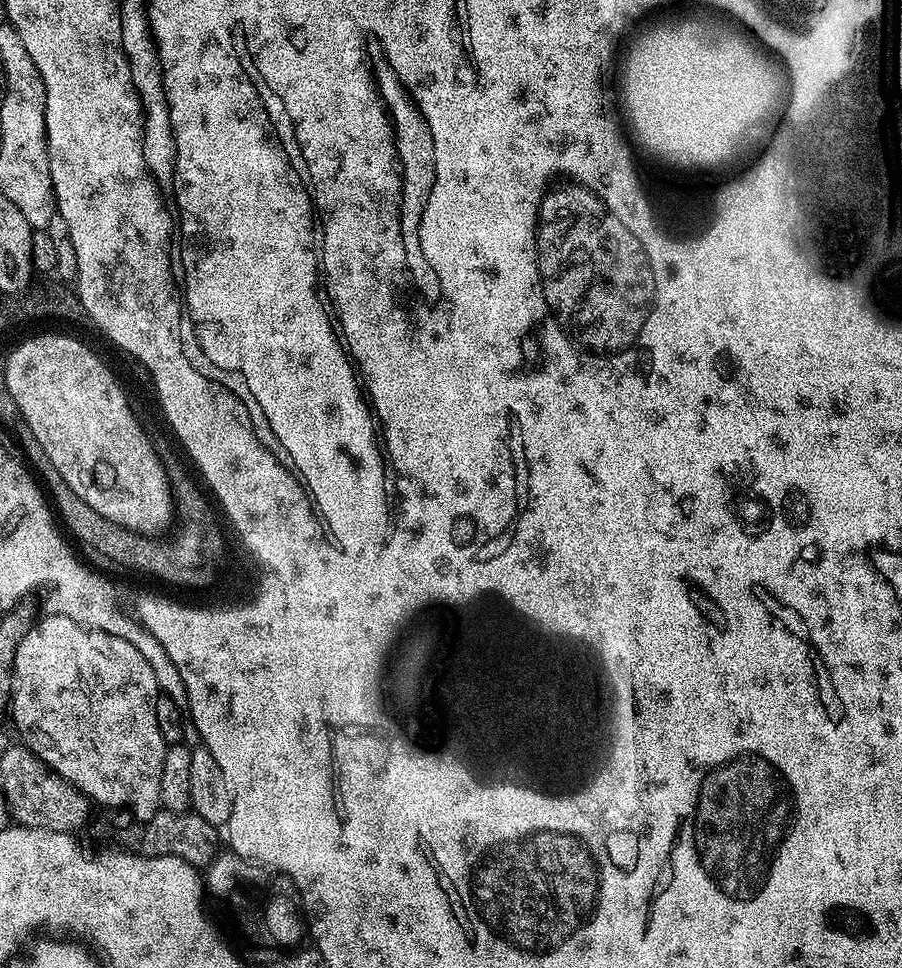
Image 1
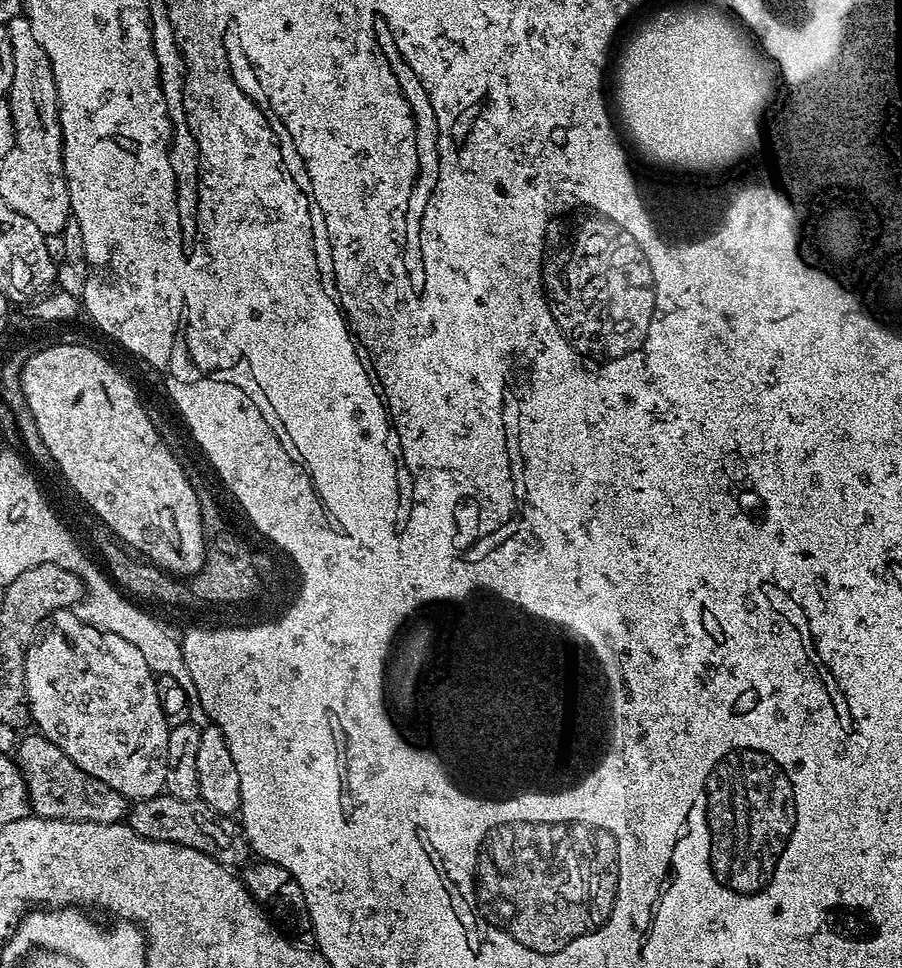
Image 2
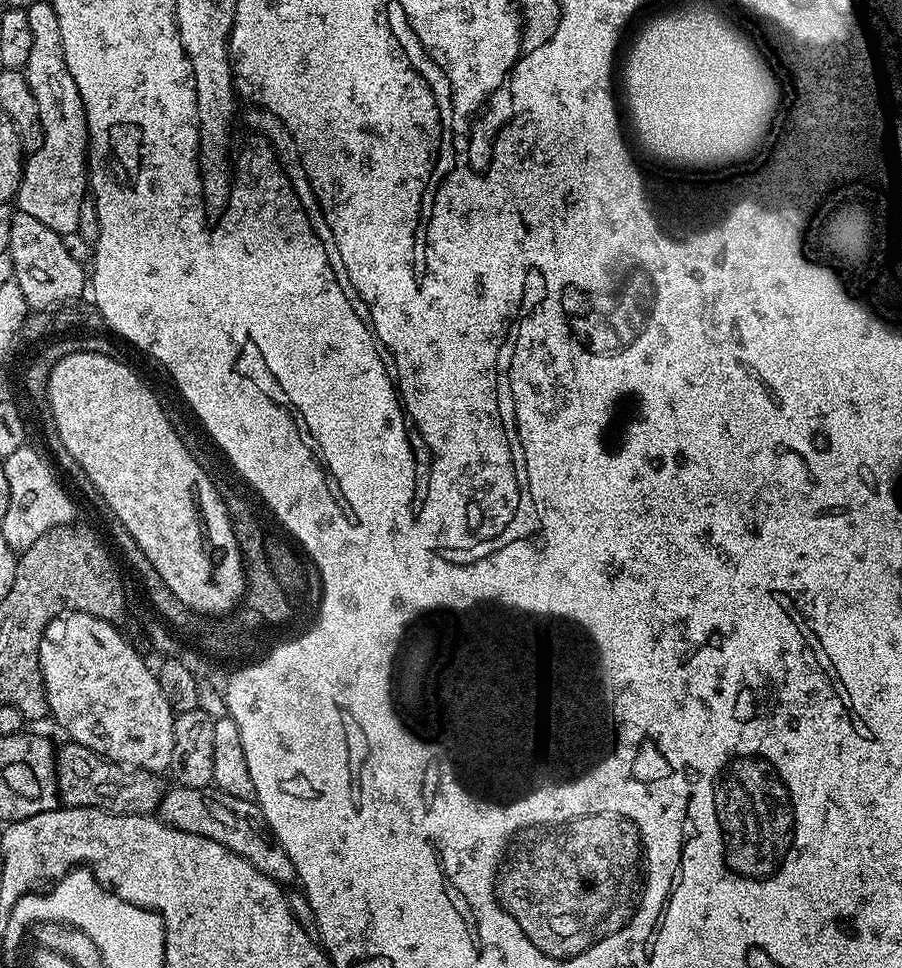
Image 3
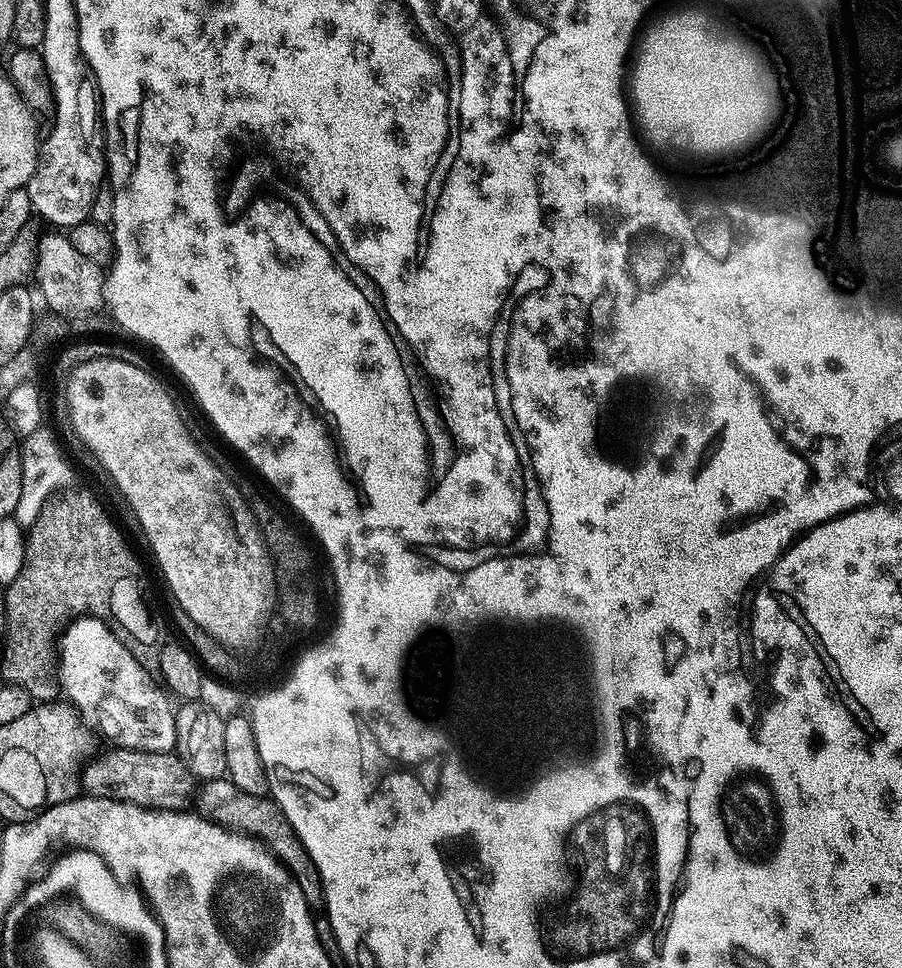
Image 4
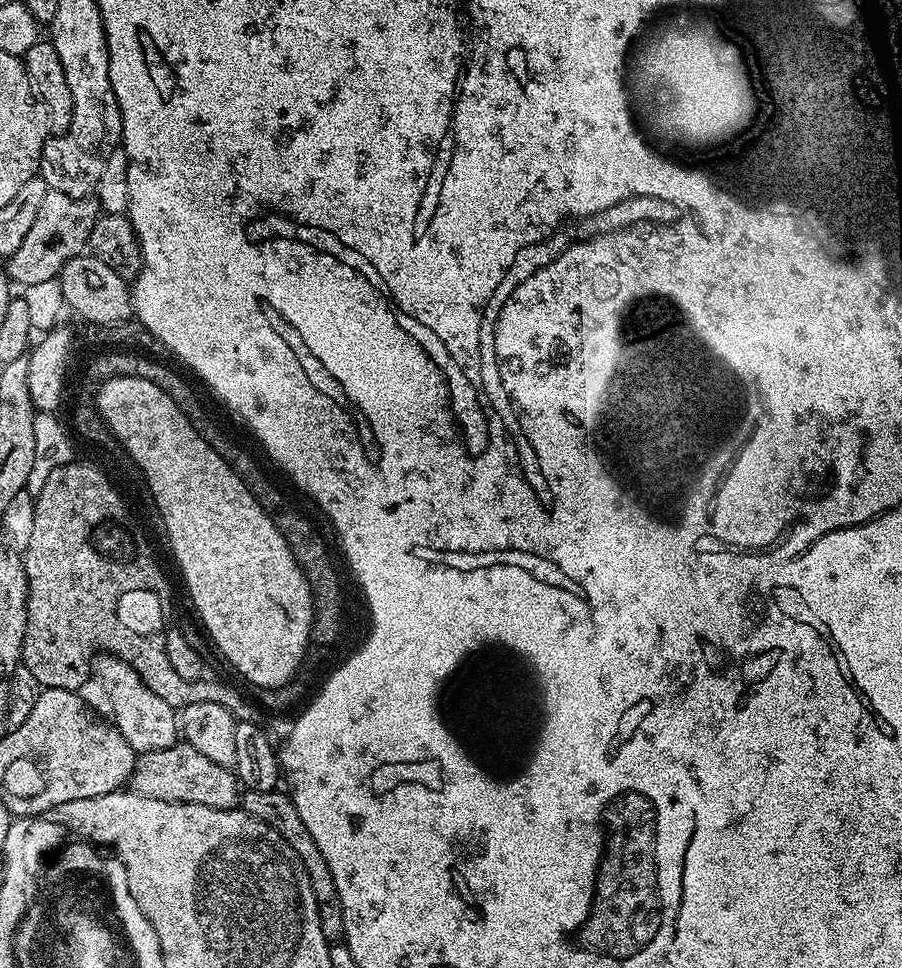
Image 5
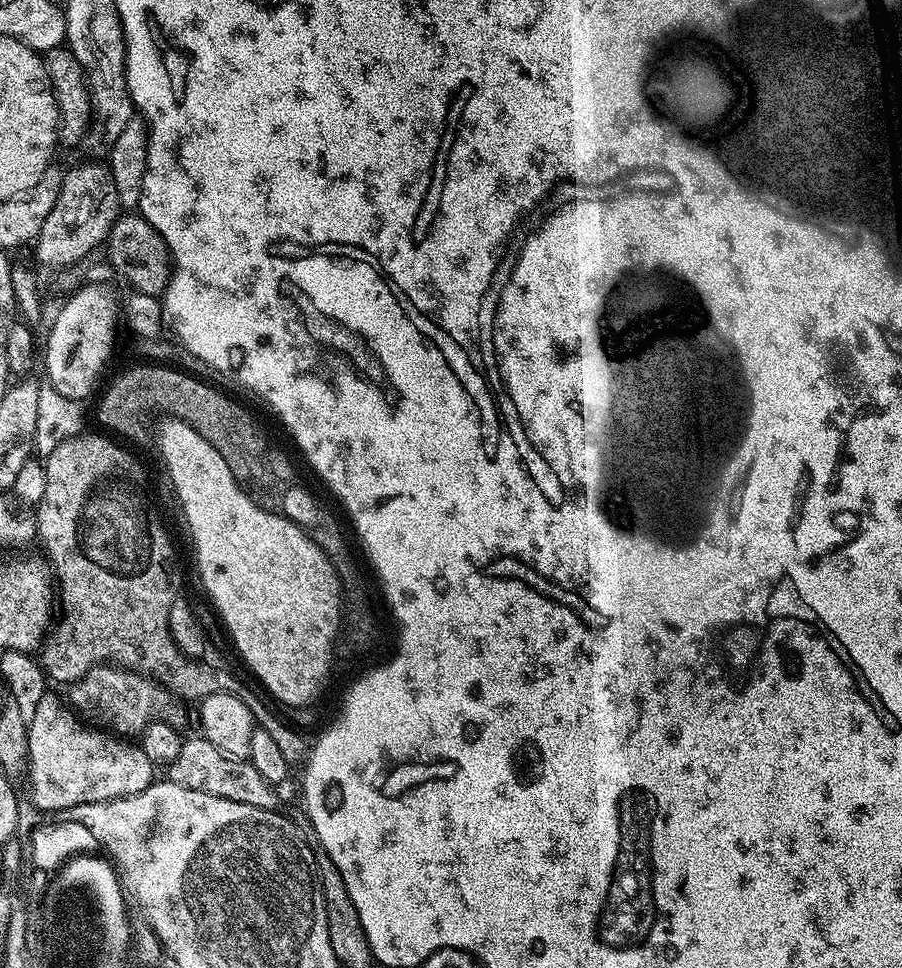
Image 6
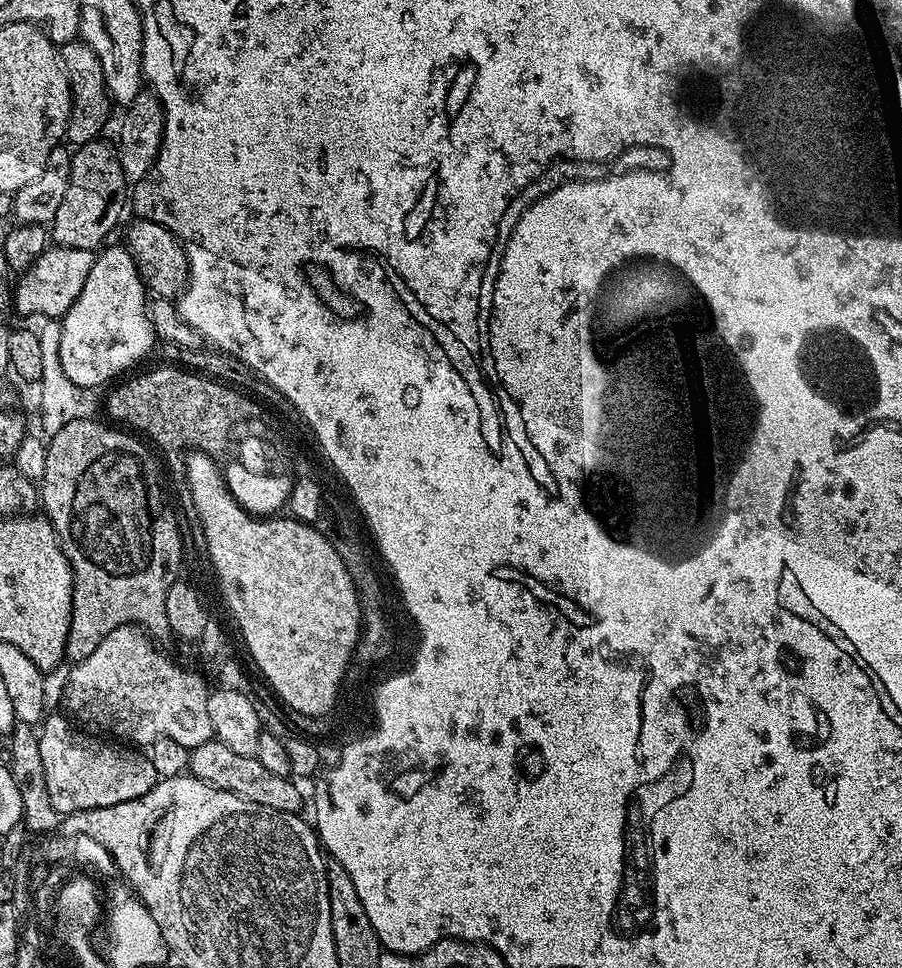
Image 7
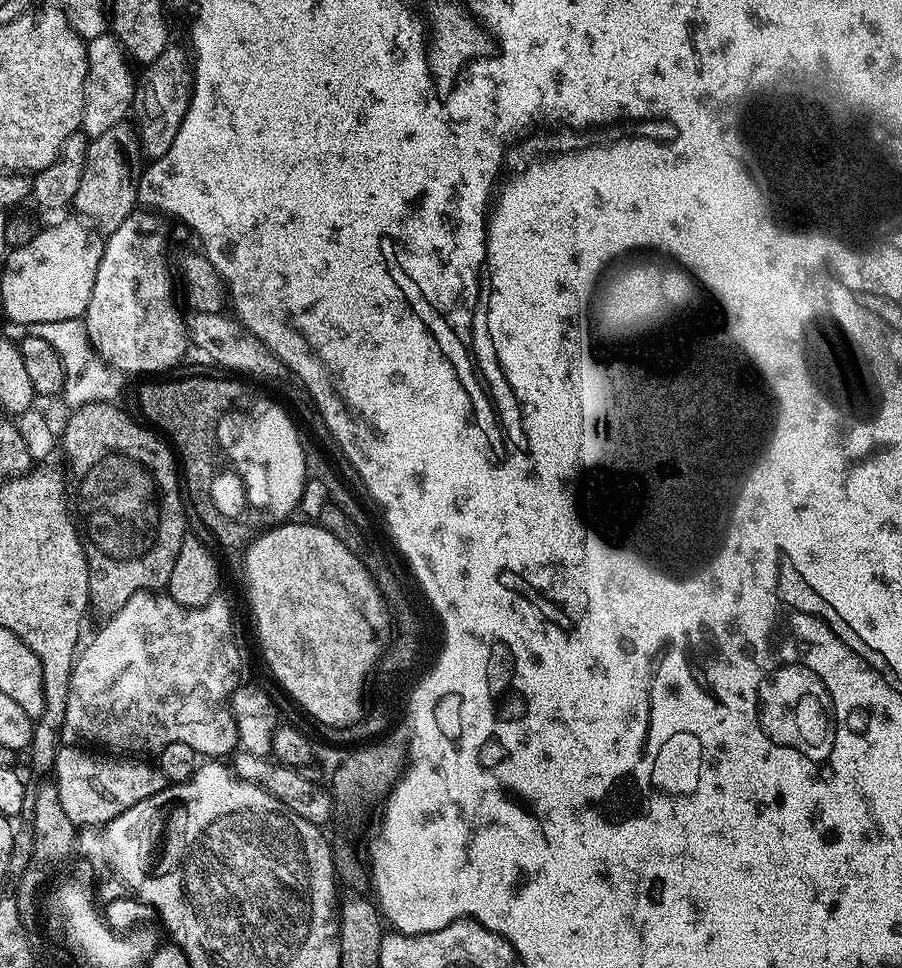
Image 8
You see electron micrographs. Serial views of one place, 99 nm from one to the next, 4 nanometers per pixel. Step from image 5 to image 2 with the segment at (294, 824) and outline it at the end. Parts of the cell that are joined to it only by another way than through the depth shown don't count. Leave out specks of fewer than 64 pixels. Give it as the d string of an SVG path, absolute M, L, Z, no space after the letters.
M161 794L150 798L146 802L148 812L144 812L145 805L140 802L133 803L128 809L126 823L142 838L147 840L161 840L162 842L174 842L182 846L197 848L214 858L219 864L229 866L244 866L249 863L250 849L248 839L237 821L232 816L223 816L215 812L203 800L183 800L167 794Z

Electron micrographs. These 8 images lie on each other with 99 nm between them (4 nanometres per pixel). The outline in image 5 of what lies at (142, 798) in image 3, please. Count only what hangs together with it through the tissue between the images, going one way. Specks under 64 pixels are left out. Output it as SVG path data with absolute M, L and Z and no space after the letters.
M186 742L171 744L166 750L141 752L130 781L131 791L162 802L182 802L211 808L234 808L242 796L242 785L232 768L210 762L206 754L194 750Z

